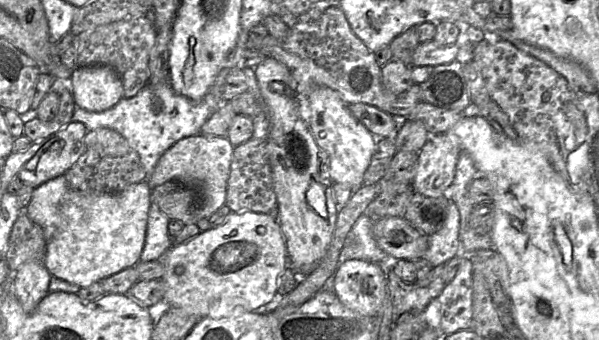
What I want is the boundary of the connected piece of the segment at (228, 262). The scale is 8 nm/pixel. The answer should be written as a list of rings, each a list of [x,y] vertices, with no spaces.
[[[252,211],[231,212],[226,221],[199,233],[190,241],[172,245],[160,258],[165,265],[164,301],[200,317],[221,318],[255,312],[269,304],[278,290],[278,281],[288,267],[288,255],[278,219]]]

